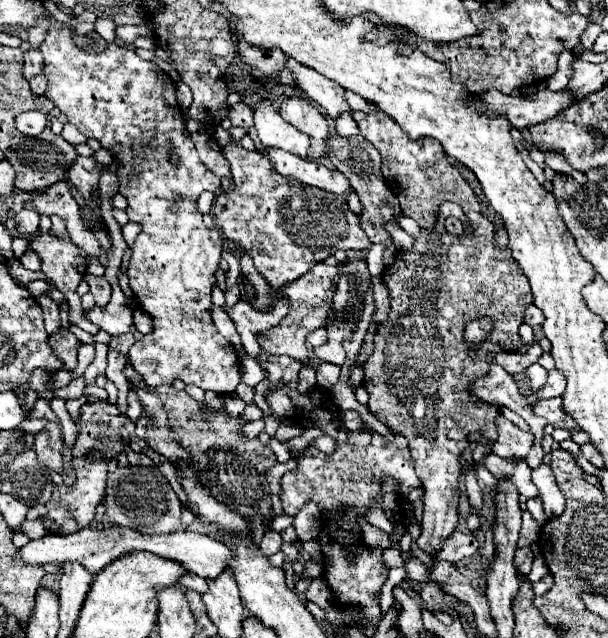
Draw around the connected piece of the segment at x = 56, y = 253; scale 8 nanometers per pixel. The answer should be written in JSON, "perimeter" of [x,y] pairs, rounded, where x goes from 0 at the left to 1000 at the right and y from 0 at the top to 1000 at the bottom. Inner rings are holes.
{"perimeter":[[[86,339],[86,367],[66,367],[59,370],[49,386],[63,395],[63,401],[69,404],[69,426],[95,448],[99,458],[109,461],[112,476],[113,476],[113,506],[123,509],[135,517],[146,520],[148,524],[158,524],[164,514],[156,508],[151,508],[141,500],[137,492],[133,478],[133,464],[125,458],[125,445],[132,442],[132,433],[141,426],[141,398],[112,373],[109,367],[109,351],[102,342],[95,339]]]}

